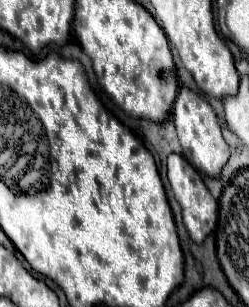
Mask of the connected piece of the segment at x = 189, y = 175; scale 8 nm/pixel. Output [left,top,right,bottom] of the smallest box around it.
[168,153,218,243]

